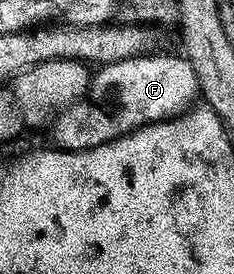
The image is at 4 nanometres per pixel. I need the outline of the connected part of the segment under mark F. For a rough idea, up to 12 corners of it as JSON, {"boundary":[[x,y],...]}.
{"boundary":[[181,53],[101,64],[48,127],[92,149],[195,106]]}

